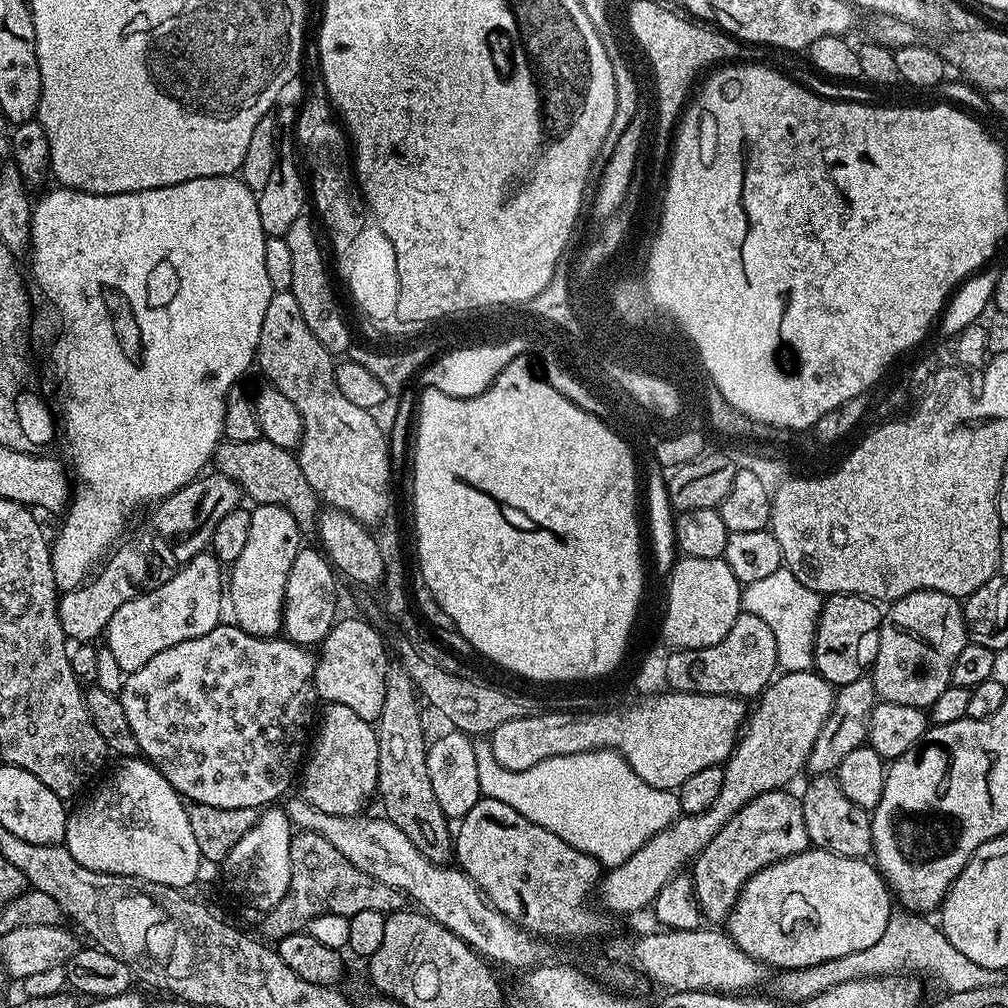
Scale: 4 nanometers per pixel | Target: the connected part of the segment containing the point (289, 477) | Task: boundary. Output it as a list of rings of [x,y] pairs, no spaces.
[[[263,438],[254,442],[225,439],[216,447],[214,468],[240,485],[241,493],[247,499],[249,496],[253,505],[282,506],[282,510],[290,510],[290,514],[294,514],[301,533],[312,534],[317,531],[317,517],[322,511],[322,501],[310,482],[306,482],[306,474],[302,474],[299,459],[289,449],[274,446],[274,442]]]

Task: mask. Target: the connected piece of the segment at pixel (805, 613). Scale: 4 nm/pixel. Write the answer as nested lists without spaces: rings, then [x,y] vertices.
[[[783,566],[759,582],[743,585],[740,594],[741,609],[754,614],[754,618],[762,618],[762,622],[774,630],[774,642],[778,642],[778,665],[784,672],[813,671],[816,659],[812,651],[821,603],[821,593],[810,590],[810,586],[802,586],[792,571]]]

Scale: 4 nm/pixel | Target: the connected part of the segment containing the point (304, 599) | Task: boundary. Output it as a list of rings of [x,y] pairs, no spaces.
[[[301,547],[286,578],[282,632],[287,639],[294,641],[295,644],[319,646],[326,638],[326,634],[330,634],[338,619],[336,578],[338,579],[338,576],[331,561],[319,547]]]

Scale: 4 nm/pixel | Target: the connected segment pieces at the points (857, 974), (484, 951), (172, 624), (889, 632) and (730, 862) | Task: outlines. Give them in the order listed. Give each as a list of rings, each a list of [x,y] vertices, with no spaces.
[[[906,910],[893,911],[890,922],[886,922],[886,930],[874,946],[866,946],[866,950],[854,950],[854,954],[842,954],[842,958],[834,958],[826,962],[818,962],[805,968],[790,968],[775,973],[772,980],[771,995],[779,1001],[809,1000],[810,998],[829,992],[834,986],[845,984],[851,980],[861,980],[867,976],[883,976],[896,974],[904,967],[914,968],[918,972],[929,972],[936,980],[945,984],[948,992],[974,990],[978,986],[1001,983],[1001,973],[991,972],[966,958],[959,950],[954,950],[935,923],[932,924],[920,914],[911,914]]]
[[[306,799],[287,800],[283,801],[282,807],[297,829],[322,834],[322,838],[326,838],[326,842],[330,842],[330,846],[339,850],[348,861],[354,862],[358,870],[403,892],[409,901],[417,900],[420,903],[417,904],[419,911],[446,926],[446,930],[458,934],[462,942],[469,944],[485,960],[497,965],[505,964],[508,968],[531,970],[551,957],[548,956],[552,952],[548,945],[551,943],[547,939],[537,938],[503,916],[459,867],[430,862],[414,846],[414,842],[410,842],[410,838],[406,838],[406,834],[402,834],[402,830],[394,826],[394,822],[379,815],[322,814],[322,810],[310,806]]]
[[[205,550],[199,552],[196,557],[186,565],[185,568],[180,568],[178,574],[174,574],[174,578],[170,578],[170,582],[166,582],[162,586],[158,586],[149,592],[143,592],[138,598],[134,598],[130,602],[126,602],[126,606],[118,606],[118,610],[114,610],[114,618],[110,618],[106,629],[106,641],[108,640],[108,652],[112,655],[112,660],[121,668],[121,673],[127,674],[138,670],[142,666],[146,666],[146,662],[150,662],[150,658],[154,658],[154,654],[162,654],[162,650],[170,650],[170,646],[178,646],[178,642],[190,642],[190,638],[202,638],[202,634],[210,634],[210,630],[214,630],[222,623],[222,616],[220,611],[225,611],[226,608],[226,588],[222,583],[222,576],[220,580],[220,571],[222,565],[211,551]]]
[[[918,590],[891,601],[880,618],[878,654],[870,669],[870,678],[876,687],[877,697],[880,700],[898,702],[902,706],[931,709],[938,694],[942,694],[942,690],[946,690],[952,683],[954,658],[958,658],[958,654],[962,654],[969,643],[964,610],[957,597],[942,594],[938,590]]]
[[[787,789],[767,791],[752,799],[722,826],[722,830],[693,861],[690,875],[695,897],[698,898],[701,915],[709,923],[718,924],[727,919],[742,886],[758,870],[808,850],[810,845],[801,802],[791,792]]]

